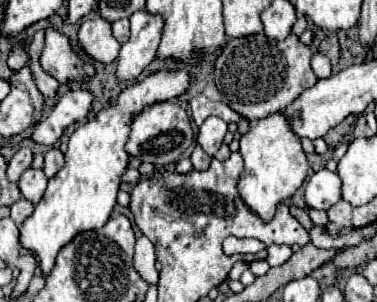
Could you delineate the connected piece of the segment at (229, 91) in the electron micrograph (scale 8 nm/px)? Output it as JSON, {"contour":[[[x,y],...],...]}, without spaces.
{"contour":[[[264,33],[230,39],[216,59],[214,83],[230,109],[248,121],[258,121],[286,109],[302,89],[318,81],[310,67],[310,59],[310,47],[302,45],[296,35],[290,35],[284,41],[274,41]]]}

